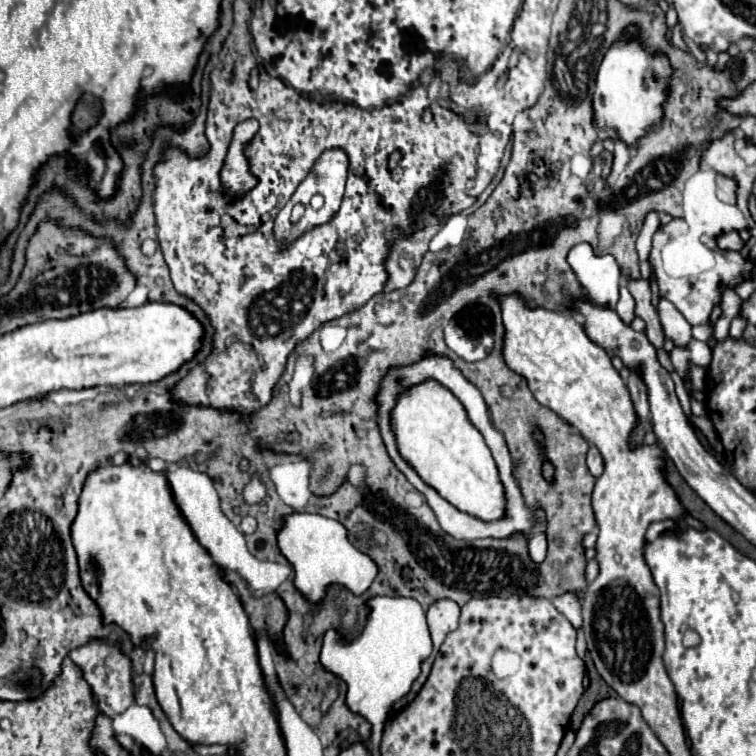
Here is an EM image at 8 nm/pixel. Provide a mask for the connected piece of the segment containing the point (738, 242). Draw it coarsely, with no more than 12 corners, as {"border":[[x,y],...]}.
{"border":[[738,231],[720,235],[718,247],[728,251],[740,251],[744,241]]}

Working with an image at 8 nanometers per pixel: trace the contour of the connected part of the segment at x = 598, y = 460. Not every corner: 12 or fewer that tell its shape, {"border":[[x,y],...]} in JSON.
{"border":[[590,445],[588,451],[588,469],[594,477],[600,477],[602,455]]}

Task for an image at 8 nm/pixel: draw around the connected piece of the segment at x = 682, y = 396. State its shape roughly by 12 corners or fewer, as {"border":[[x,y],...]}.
{"border":[[671,373],[675,392],[691,426],[690,400],[681,377]]}

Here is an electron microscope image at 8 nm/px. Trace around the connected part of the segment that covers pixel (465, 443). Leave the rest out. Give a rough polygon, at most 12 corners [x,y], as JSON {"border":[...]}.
{"border":[[400,395],[400,455],[460,511],[494,521],[504,489],[462,403]]}

